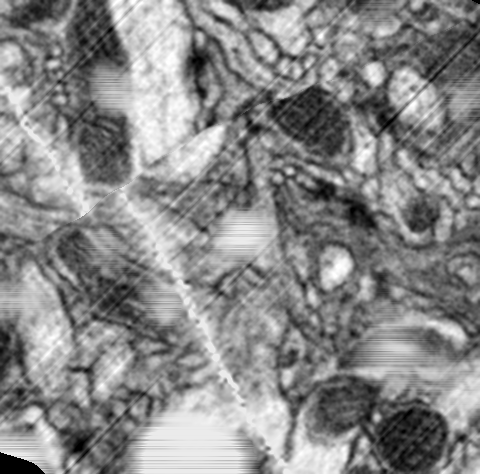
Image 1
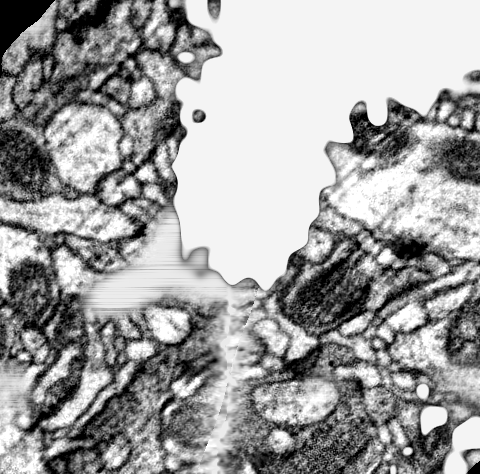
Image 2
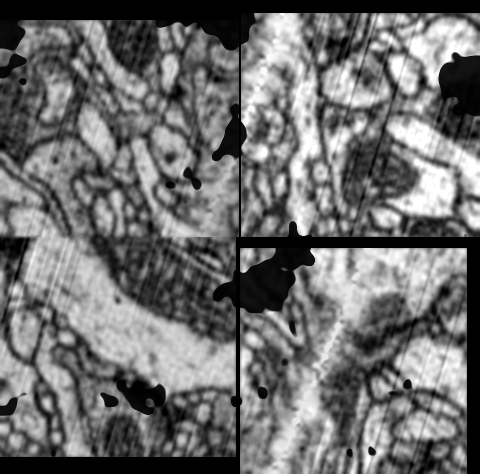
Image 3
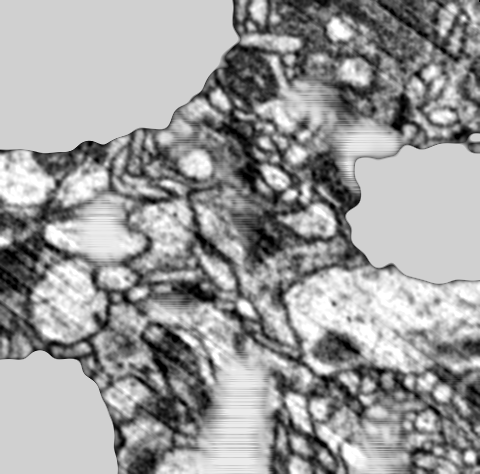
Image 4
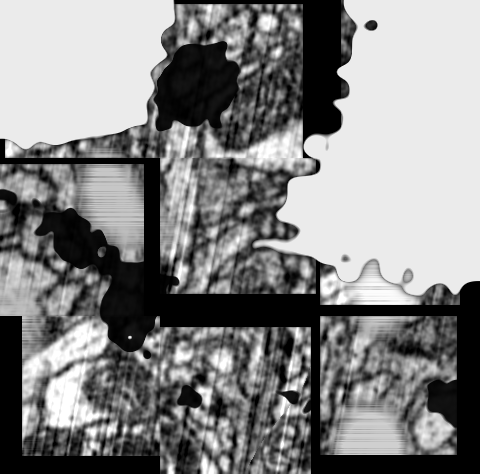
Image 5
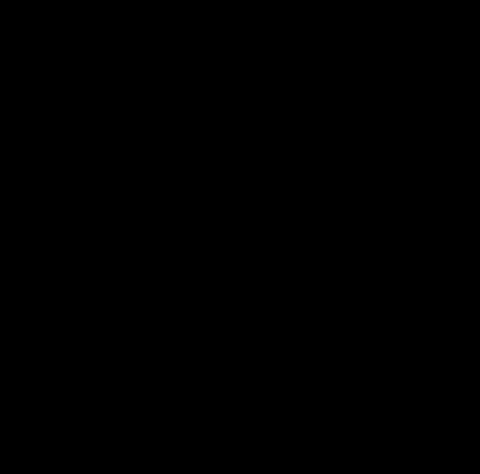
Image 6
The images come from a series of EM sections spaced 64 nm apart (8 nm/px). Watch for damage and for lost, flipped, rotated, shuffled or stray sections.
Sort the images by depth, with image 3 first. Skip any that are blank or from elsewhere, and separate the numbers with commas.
3, 5, 1, 2, 4

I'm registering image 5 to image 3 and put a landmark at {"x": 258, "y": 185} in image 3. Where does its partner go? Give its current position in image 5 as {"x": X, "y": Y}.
{"x": 203, "y": 425}

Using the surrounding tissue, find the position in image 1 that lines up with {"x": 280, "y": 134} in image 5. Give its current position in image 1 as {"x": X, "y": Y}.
{"x": 136, "y": 129}

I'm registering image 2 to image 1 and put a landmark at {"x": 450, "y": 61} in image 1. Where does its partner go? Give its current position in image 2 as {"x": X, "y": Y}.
{"x": 329, "y": 449}

